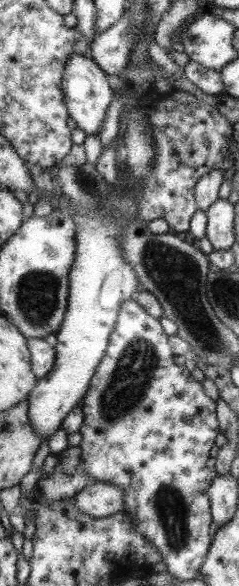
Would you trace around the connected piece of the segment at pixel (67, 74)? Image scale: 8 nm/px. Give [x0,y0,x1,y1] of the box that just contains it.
[62,53,114,136]

